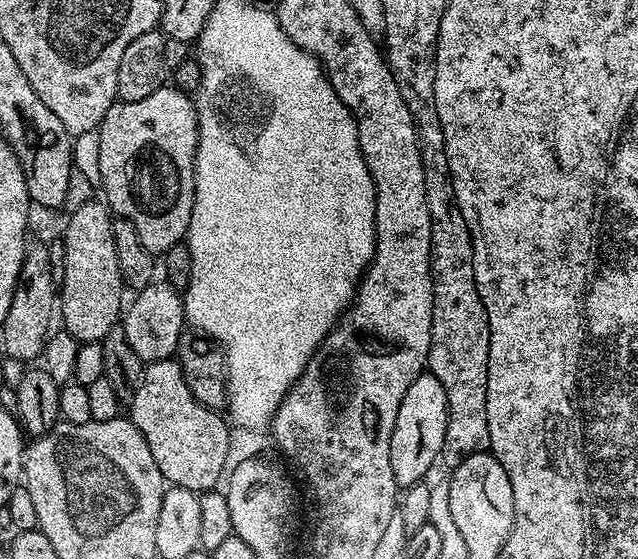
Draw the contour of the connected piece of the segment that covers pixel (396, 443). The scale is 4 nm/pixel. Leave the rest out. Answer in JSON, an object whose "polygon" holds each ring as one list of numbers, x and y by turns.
{"polygon":[[423,371,419,377,412,379,412,387,396,411,396,427,392,431,392,475,396,475,399,487,414,485,423,480,426,472,438,461,438,453,444,450,444,439,448,427,448,403,440,379,429,371]]}

